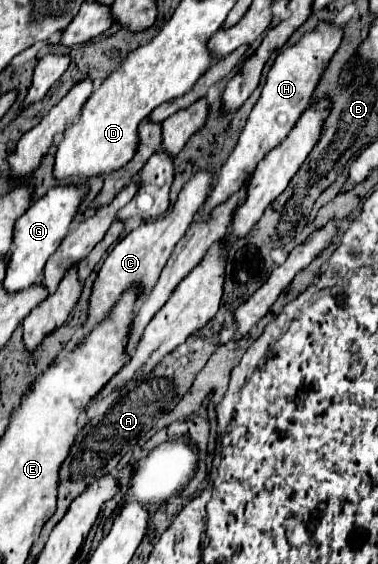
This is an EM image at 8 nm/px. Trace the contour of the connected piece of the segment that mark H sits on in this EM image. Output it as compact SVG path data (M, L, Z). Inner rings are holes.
M320 22L316 30L304 34L300 38L300 42L292 48L286 48L274 62L274 66L268 72L266 84L262 88L262 94L256 102L256 106L252 108L248 122L238 138L236 148L232 150L232 154L228 156L226 164L220 168L220 172L216 174L214 186L200 210L200 218L210 218L212 210L220 204L224 204L232 194L236 194L246 180L252 176L252 172L256 170L258 162L276 146L280 146L280 142L284 142L284 138L288 136L288 132L294 128L294 124L298 122L300 114L308 108L310 96L320 80L320 74L324 70L324 66L328 64L328 60L332 58L332 54L336 52L336 48L340 46L342 40L342 30L340 28L332 28L332 24L328 22Z

